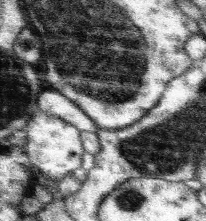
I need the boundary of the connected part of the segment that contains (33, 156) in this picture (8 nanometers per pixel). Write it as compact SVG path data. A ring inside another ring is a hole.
M38 111L27 122L24 131L27 134L27 144L23 148L29 162L45 176L59 183L73 170L81 167L81 156L83 156L84 149L80 136L81 132L75 126L69 125L62 119L56 118L56 116Z

